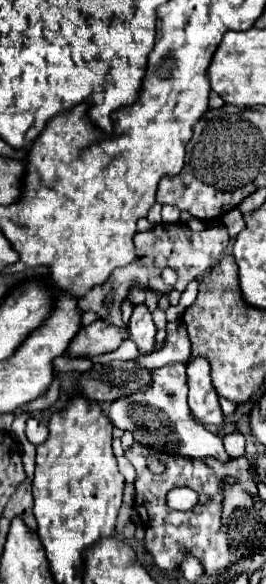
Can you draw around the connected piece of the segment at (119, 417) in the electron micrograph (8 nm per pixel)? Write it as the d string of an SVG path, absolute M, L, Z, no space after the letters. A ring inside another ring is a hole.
M168 363L160 369L150 371L150 383L146 385L146 389L132 395L120 395L116 401L112 401L108 417L116 429L134 433L134 441L150 451L166 453L172 457L214 457L220 461L228 461L230 457L224 451L222 439L216 433L208 431L204 425L196 423L196 419L190 415L186 395L186 365Z

